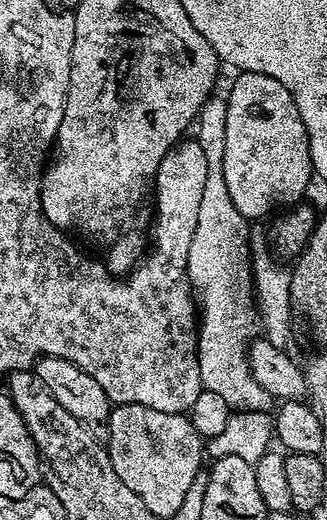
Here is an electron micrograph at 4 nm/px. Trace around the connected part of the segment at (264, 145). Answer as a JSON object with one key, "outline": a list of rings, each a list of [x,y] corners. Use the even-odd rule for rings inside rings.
{"outline":[[[241,72],[236,78],[226,94],[225,185],[236,210],[247,220],[260,220],[268,212],[295,205],[305,197],[302,148],[310,146],[296,102],[278,79],[255,72]]]}

